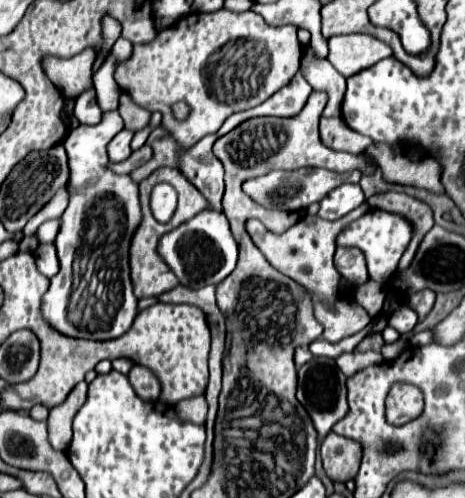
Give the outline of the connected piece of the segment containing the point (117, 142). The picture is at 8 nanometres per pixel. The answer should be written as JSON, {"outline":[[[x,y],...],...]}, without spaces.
{"outline":[[[122,130],[118,136],[114,136],[108,142],[108,158],[110,158],[110,162],[122,162],[132,154],[132,150],[130,150],[132,136],[134,136],[134,132]]]}

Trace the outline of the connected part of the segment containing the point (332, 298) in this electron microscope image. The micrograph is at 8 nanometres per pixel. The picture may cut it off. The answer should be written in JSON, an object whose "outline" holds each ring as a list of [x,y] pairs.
{"outline":[[[365,201],[358,208],[348,213],[344,220],[324,220],[317,215],[306,215],[294,224],[290,230],[286,230],[284,234],[272,234],[264,228],[262,222],[258,220],[248,220],[246,222],[246,232],[250,234],[252,242],[258,246],[258,250],[266,256],[266,260],[284,276],[292,278],[294,282],[298,282],[300,286],[304,286],[310,296],[312,296],[312,304],[314,304],[314,316],[316,320],[324,326],[324,334],[322,338],[328,342],[338,342],[344,336],[356,334],[360,330],[364,330],[370,322],[368,314],[374,318],[380,310],[382,304],[386,300],[386,290],[382,284],[368,280],[362,286],[354,286],[352,288],[352,298],[344,296],[338,292],[338,282],[340,282],[340,274],[334,268],[334,250],[336,250],[336,236],[338,232],[352,220],[356,220],[360,214],[365,214],[370,207]]]}

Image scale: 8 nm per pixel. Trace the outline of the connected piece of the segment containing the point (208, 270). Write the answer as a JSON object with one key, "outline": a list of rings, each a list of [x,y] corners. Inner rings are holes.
{"outline":[[[208,208],[198,212],[188,222],[180,224],[176,230],[166,232],[158,242],[158,254],[166,262],[166,266],[176,274],[182,286],[202,288],[208,284],[222,282],[236,268],[238,246],[232,238],[226,216]]]}

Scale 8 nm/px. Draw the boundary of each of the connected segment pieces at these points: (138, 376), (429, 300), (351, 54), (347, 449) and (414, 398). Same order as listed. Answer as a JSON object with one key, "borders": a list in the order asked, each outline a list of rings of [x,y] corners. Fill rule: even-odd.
{"borders":[[[[134,366],[128,372],[128,380],[132,384],[132,388],[138,392],[138,396],[146,398],[146,400],[156,400],[160,394],[160,384],[156,380],[156,376],[144,368],[144,366]]],[[[422,290],[420,294],[414,294],[412,298],[408,296],[408,298],[406,298],[406,304],[412,306],[412,308],[418,312],[420,320],[422,320],[422,318],[430,312],[430,308],[434,306],[434,300],[436,300],[436,294],[434,294],[432,290]],[[424,294],[428,294],[428,296],[424,296]]],[[[366,34],[340,36],[340,68],[350,72],[348,76],[356,74],[352,70],[364,70],[386,56],[392,56],[390,46],[378,42],[372,36]]],[[[330,432],[320,444],[320,456],[324,462],[326,476],[332,482],[348,482],[356,476],[362,450],[358,442],[352,442],[350,438]]],[[[392,384],[388,396],[386,396],[386,420],[390,424],[406,424],[414,418],[424,408],[424,400],[420,390],[410,384]]]]}

